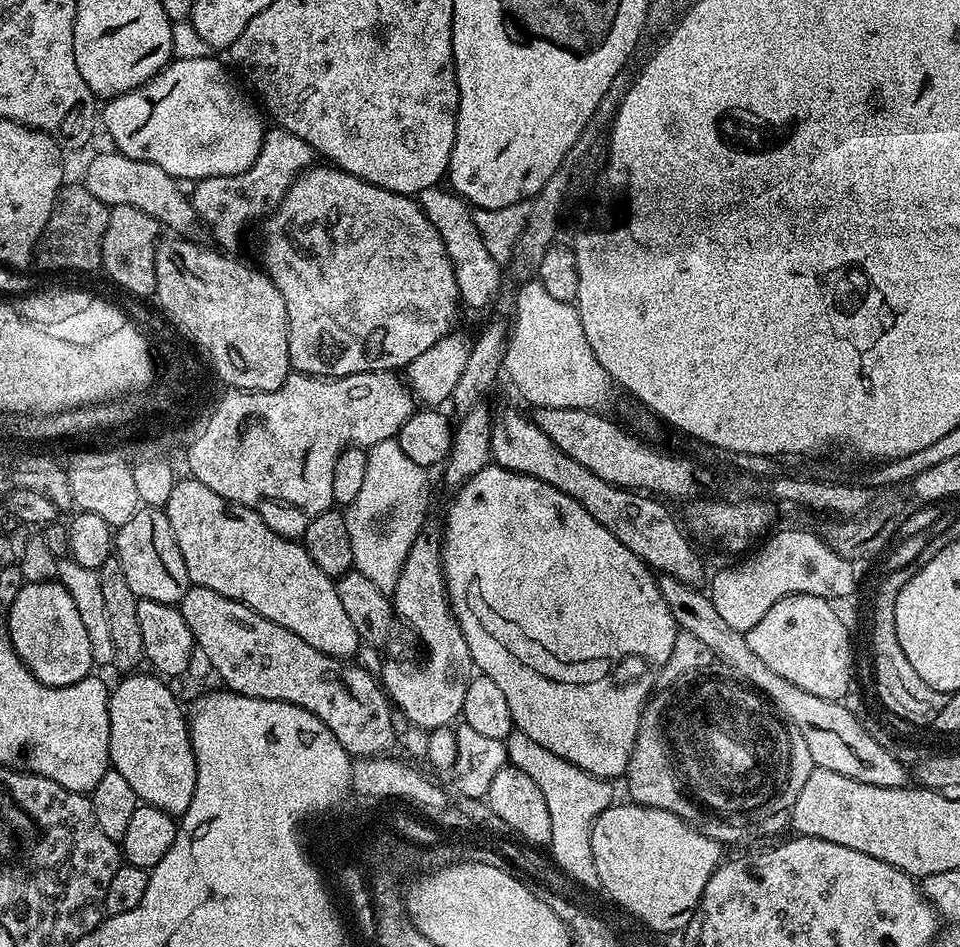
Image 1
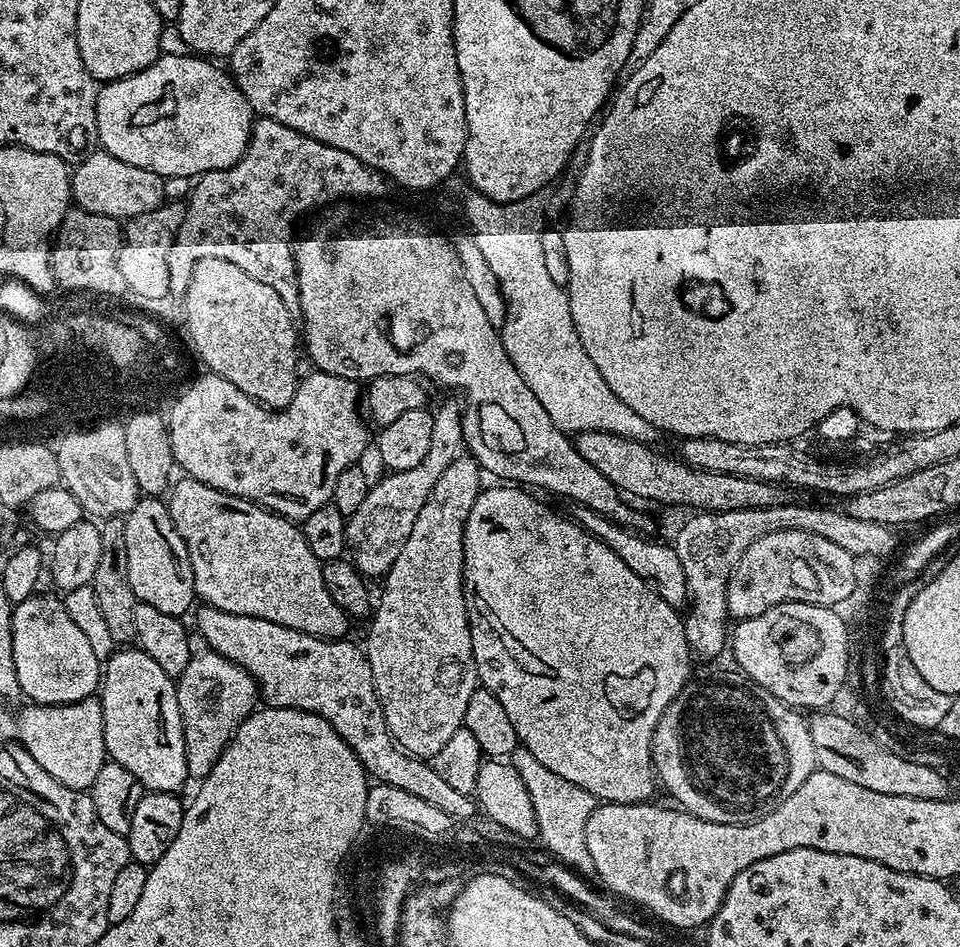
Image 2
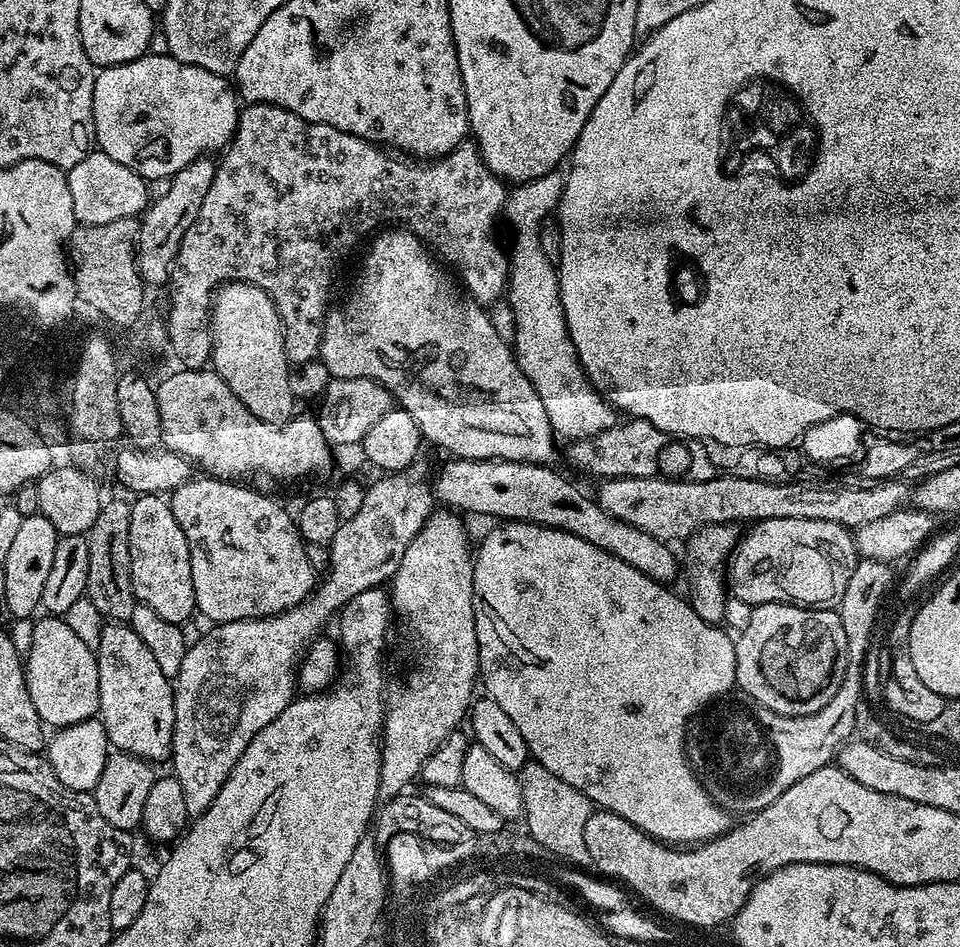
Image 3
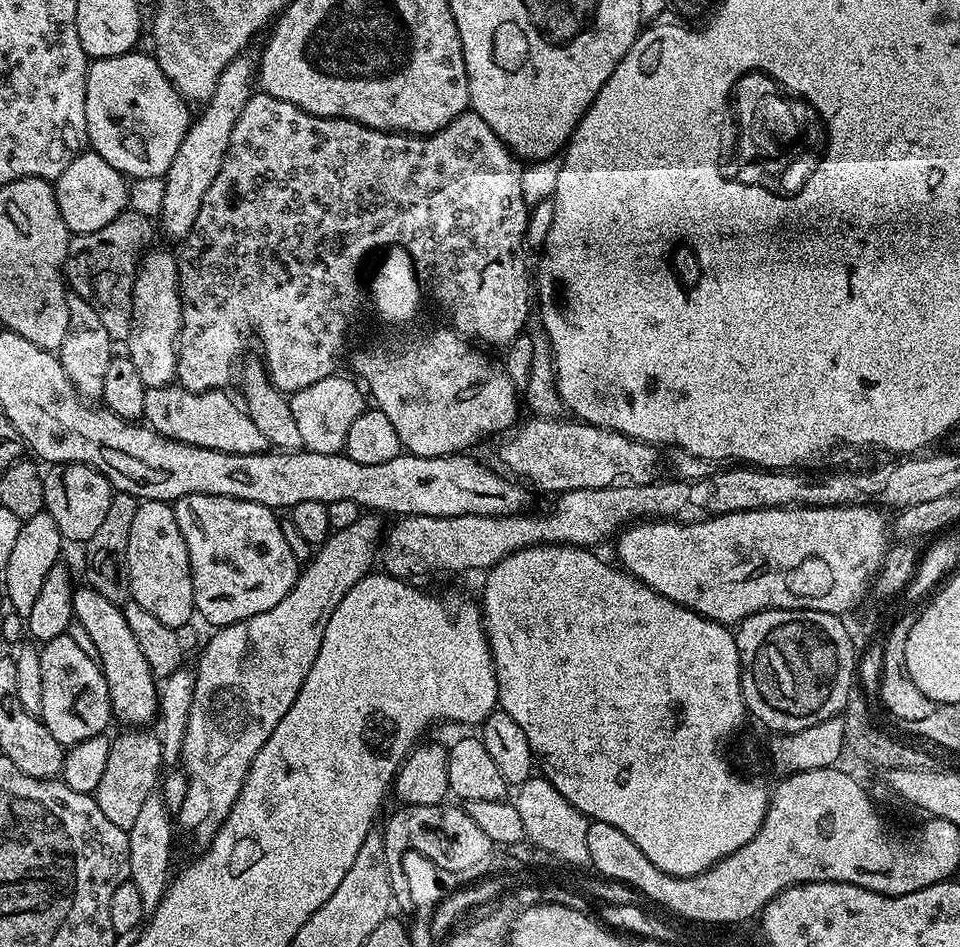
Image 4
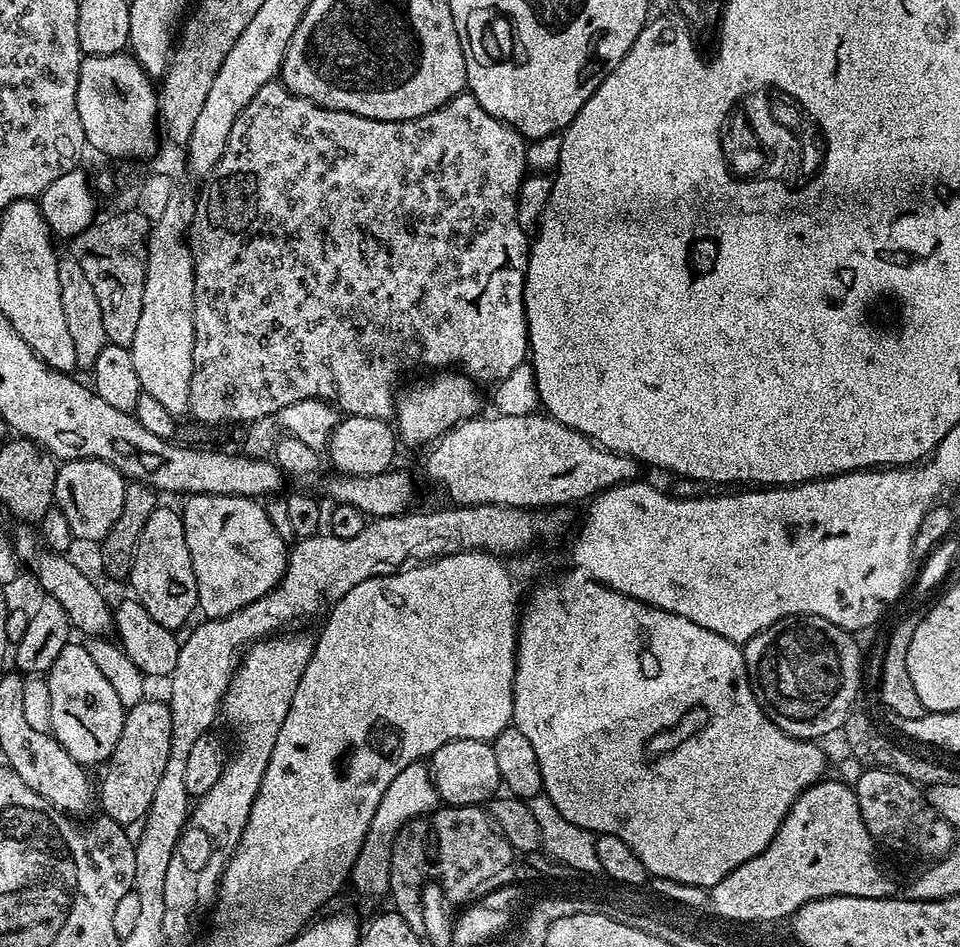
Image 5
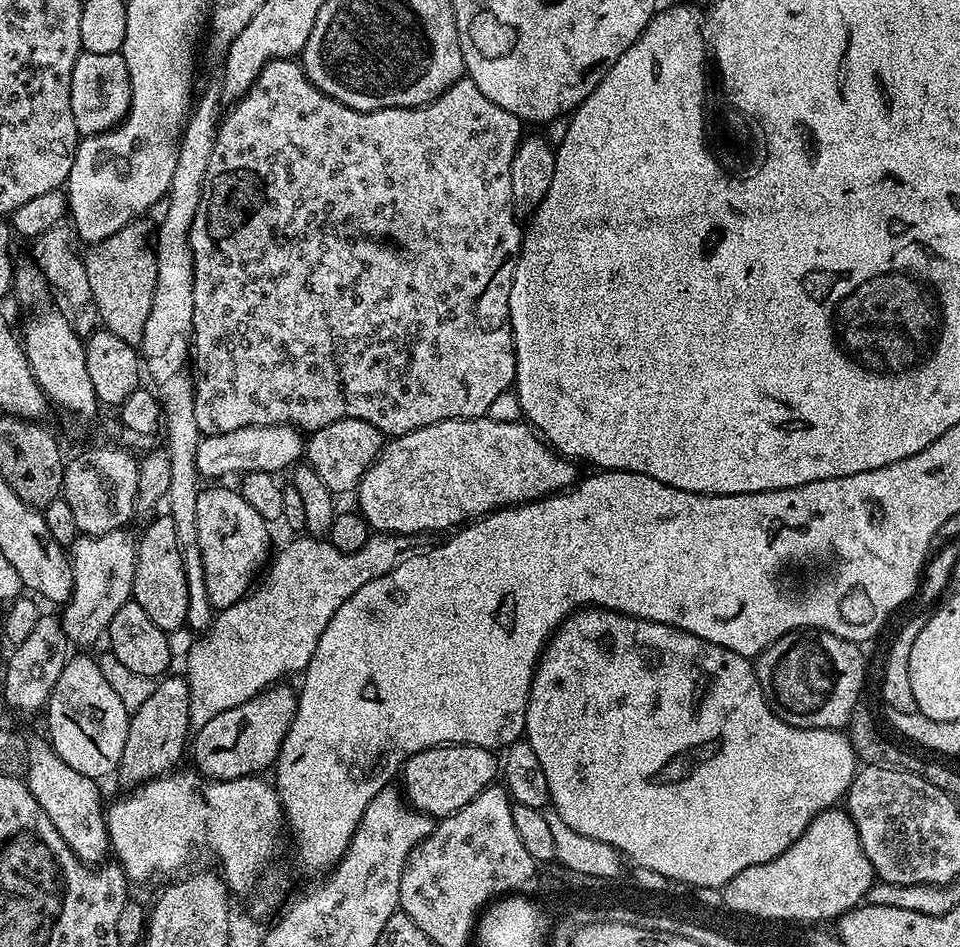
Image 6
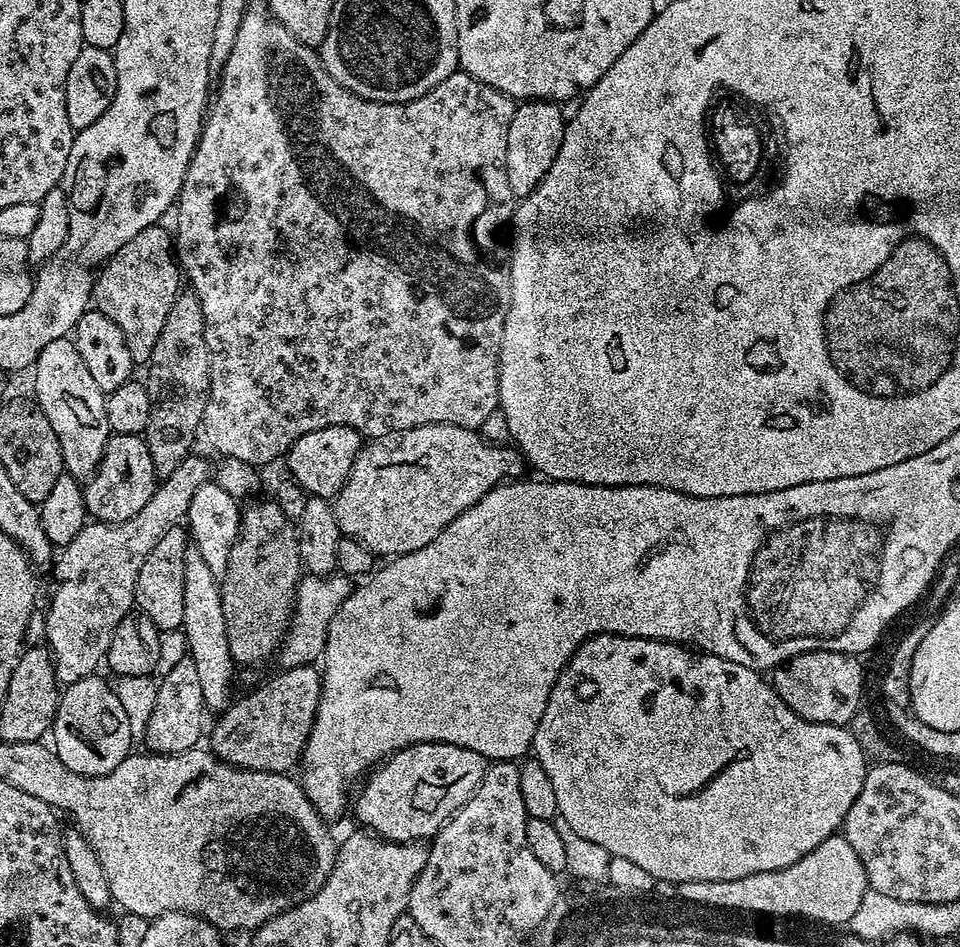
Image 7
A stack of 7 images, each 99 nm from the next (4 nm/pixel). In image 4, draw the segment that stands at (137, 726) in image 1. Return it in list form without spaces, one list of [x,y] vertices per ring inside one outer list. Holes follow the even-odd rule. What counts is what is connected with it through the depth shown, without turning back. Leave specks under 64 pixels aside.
[[[87,586],[77,587],[72,594],[72,614],[75,623],[85,628],[86,634],[94,641],[94,656],[104,671],[106,686],[112,703],[112,715],[124,726],[148,726],[157,719],[160,711],[160,694],[157,677],[153,676],[146,658],[138,647],[138,638],[134,638],[130,626],[126,623],[121,605],[102,598],[98,590]]]

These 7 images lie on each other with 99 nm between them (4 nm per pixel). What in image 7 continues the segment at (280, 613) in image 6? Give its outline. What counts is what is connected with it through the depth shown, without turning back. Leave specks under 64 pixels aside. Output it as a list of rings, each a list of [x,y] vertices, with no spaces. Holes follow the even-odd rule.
[[[304,574],[296,587],[296,603],[292,605],[292,619],[280,641],[278,657],[281,669],[297,668],[302,664],[315,665],[323,657],[330,622],[338,614],[338,606],[346,602],[352,592],[353,581],[339,574]]]

